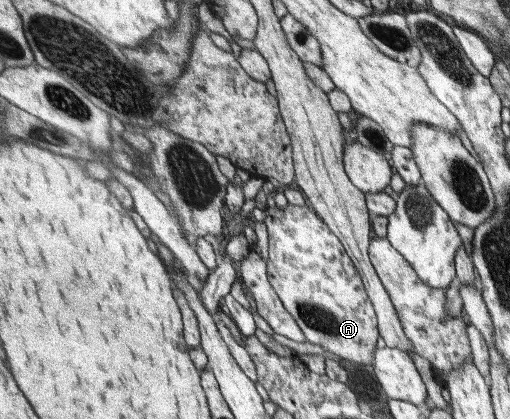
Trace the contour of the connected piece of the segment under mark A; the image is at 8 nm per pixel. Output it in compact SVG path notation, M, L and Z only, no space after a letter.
M288 203L285 209L266 207L262 210L264 224L270 233L268 274L271 285L282 299L286 310L301 326L307 341L318 344L342 359L370 368L375 361L379 331L379 317L363 283L363 276L348 255L338 235L309 204L294 206Z

